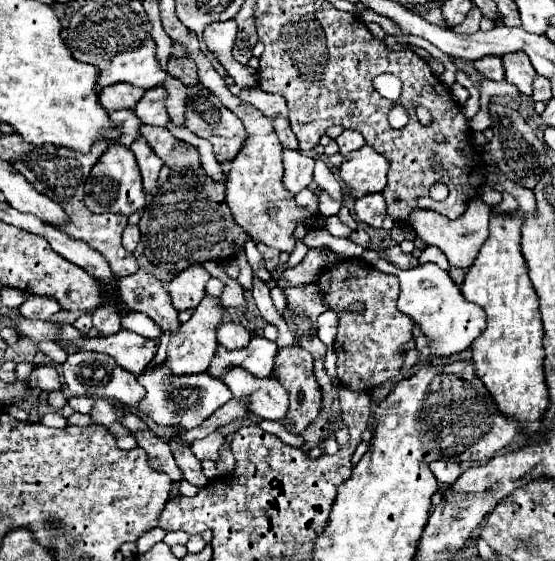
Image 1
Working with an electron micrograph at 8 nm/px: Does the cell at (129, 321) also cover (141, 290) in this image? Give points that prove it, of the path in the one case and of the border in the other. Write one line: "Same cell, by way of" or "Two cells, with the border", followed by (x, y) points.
Two cells, with the border (128, 310), (135, 310), (145, 314), (155, 322), (157, 327), (161, 328), (163, 333)

